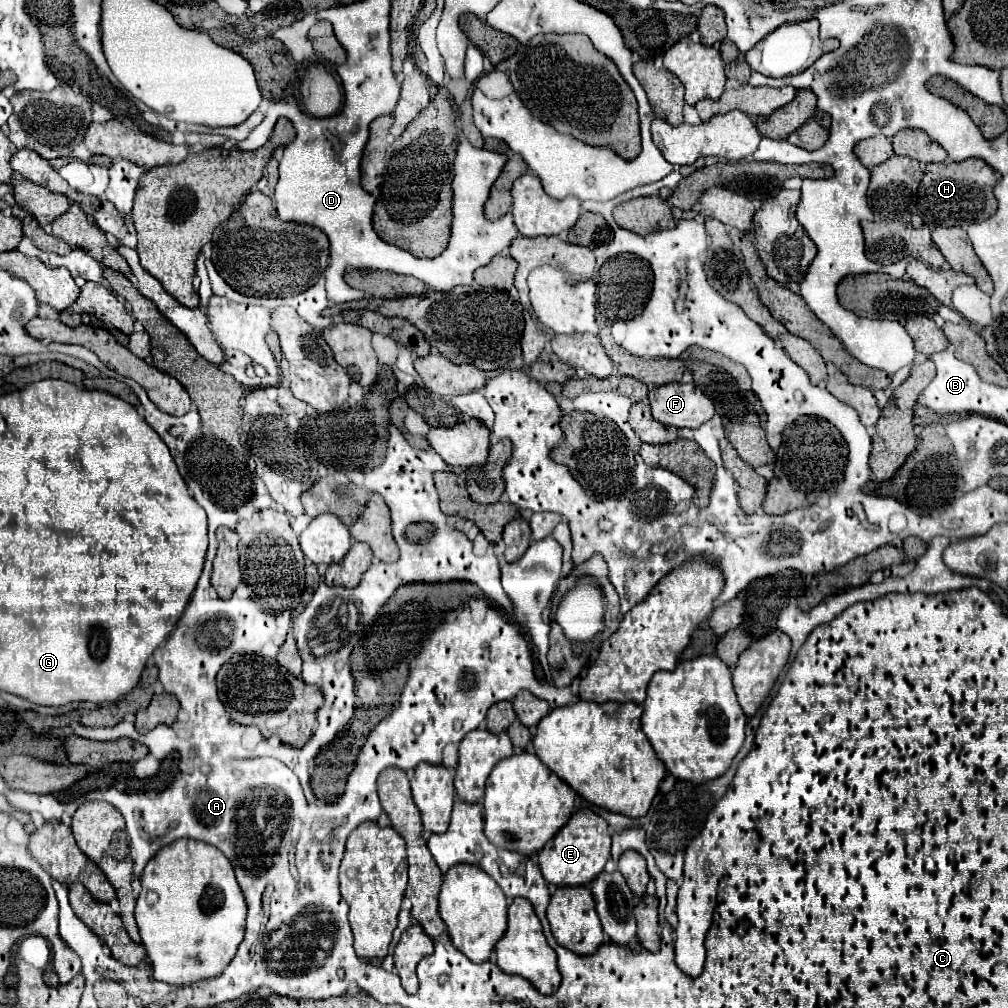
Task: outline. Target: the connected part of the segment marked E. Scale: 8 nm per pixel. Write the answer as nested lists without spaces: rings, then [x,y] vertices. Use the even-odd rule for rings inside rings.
[[[589,808],[577,810],[569,822],[539,850],[539,868],[549,884],[581,886],[589,884],[605,866],[611,852],[609,824]]]

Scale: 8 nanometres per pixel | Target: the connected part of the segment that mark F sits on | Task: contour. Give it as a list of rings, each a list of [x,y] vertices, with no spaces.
[[[671,382],[649,392],[653,418],[665,426],[699,428],[715,414],[713,402],[693,384]]]

